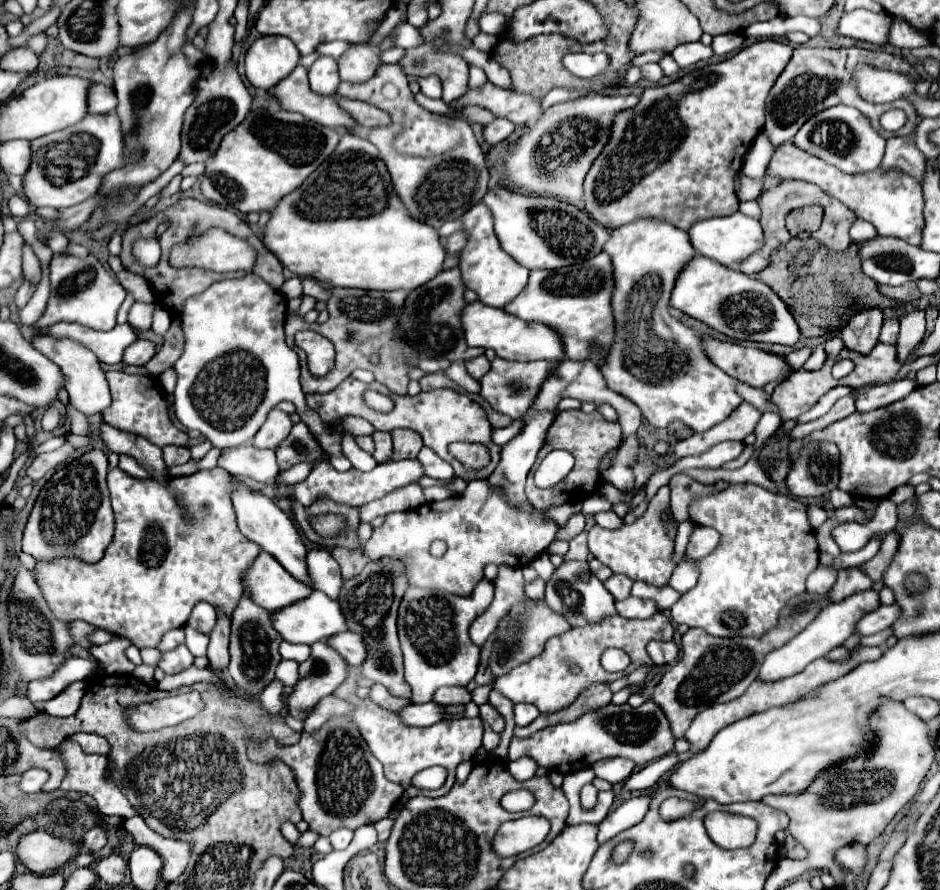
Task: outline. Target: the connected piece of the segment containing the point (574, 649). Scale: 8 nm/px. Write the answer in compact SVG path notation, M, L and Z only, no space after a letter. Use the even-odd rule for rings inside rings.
M618 614L604 616L602 620L598 620L594 624L572 628L566 634L550 638L540 656L536 656L534 660L514 668L512 672L508 672L504 676L498 676L498 680L494 682L494 690L502 692L514 704L518 704L518 702L534 704L542 714L558 712L558 710L570 706L586 688L590 688L592 684L598 684L600 676L606 682L614 682L614 680L628 676L630 672L634 672L642 666L648 668L648 672L652 672L654 662L650 660L650 656L646 652L646 644L652 642L652 640L672 640L672 634L674 634L672 622L664 614L654 616L654 620L628 620L628 618L622 618ZM610 646L622 648L630 656L630 660L632 660L630 668L626 668L624 672L618 672L618 674L610 674L610 672L602 670L600 652L604 648L610 648ZM568 658L574 660L580 666L580 674L572 674L568 670L568 666L566 666Z

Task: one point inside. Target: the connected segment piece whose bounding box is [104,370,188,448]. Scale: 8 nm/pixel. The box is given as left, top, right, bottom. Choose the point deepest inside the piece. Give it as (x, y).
(137, 407)

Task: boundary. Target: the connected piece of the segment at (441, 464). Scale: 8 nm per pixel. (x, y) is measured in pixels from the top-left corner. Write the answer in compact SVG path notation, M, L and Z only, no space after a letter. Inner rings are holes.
M424 446L424 448L420 450L420 454L418 454L418 460L424 464L426 476L430 476L430 478L440 478L440 480L442 480L442 478L444 478L444 480L454 478L452 466L450 466L448 462L444 462L432 448Z

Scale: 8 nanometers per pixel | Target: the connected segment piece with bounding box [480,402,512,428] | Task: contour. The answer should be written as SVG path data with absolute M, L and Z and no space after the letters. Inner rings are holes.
M480 402L480 404L482 404L482 408L488 412L488 420L490 420L490 424L492 424L494 428L506 428L506 426L512 424L512 418L510 418L510 416L496 412L496 410L494 410L492 406L488 406L486 402Z

